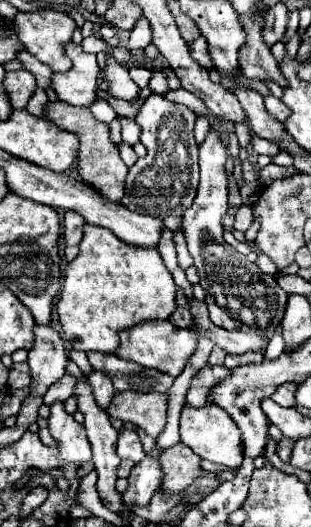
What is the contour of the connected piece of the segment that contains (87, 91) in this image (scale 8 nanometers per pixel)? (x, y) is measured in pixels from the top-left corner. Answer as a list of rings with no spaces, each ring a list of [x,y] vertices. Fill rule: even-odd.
[[[65,44],[65,54],[73,62],[67,72],[53,72],[51,86],[57,98],[71,106],[89,106],[95,98],[99,64],[95,54],[87,54],[79,44]]]

